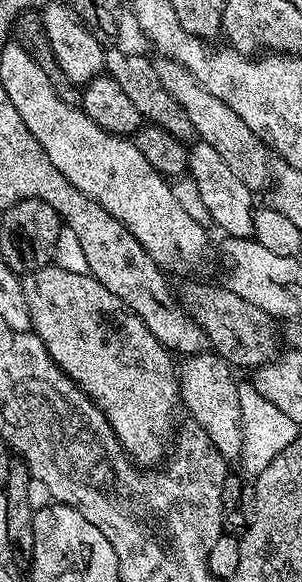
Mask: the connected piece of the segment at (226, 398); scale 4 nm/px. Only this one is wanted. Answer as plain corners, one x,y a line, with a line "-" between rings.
213,353
187,355
177,368
180,403
190,410
195,424
210,438
214,448
228,461
234,461
242,453
242,422
240,421
239,380
234,379
235,368

